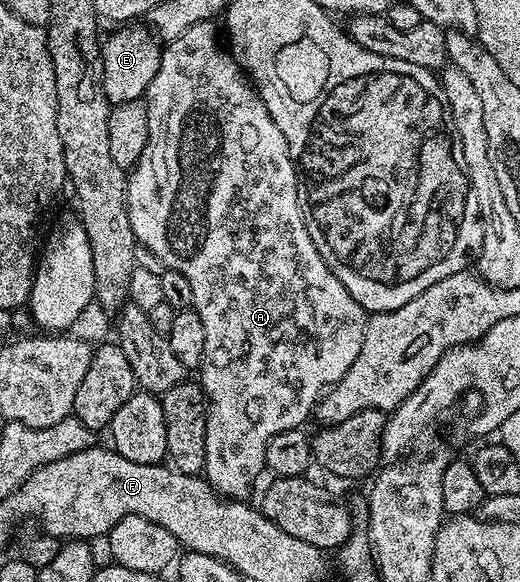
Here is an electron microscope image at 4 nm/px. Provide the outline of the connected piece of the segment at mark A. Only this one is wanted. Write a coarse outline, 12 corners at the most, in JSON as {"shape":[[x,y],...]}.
{"shape":[[213,22],[162,49],[136,245],[205,333],[203,477],[250,497],[363,348]]}

